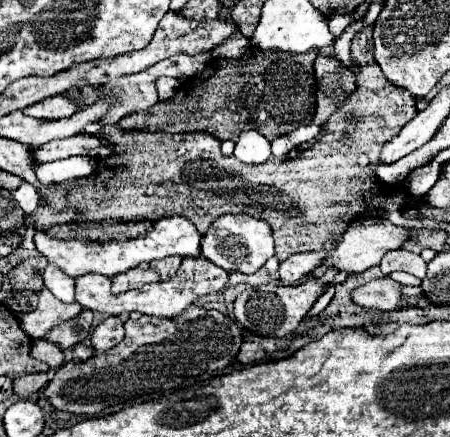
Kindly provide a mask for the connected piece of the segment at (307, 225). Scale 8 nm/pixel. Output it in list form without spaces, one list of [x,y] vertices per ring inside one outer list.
[[[365,26],[353,38],[351,48],[353,63],[359,66],[357,72],[357,90],[345,100],[345,104],[321,126],[321,134],[293,148],[285,158],[271,156],[263,164],[247,166],[239,162],[235,156],[223,156],[219,146],[221,142],[207,132],[183,132],[183,134],[167,134],[167,132],[141,132],[141,130],[123,130],[119,124],[101,128],[95,136],[103,138],[111,144],[113,152],[105,158],[97,158],[97,166],[91,176],[77,178],[67,190],[67,208],[55,212],[53,208],[39,206],[25,226],[33,224],[35,230],[49,230],[55,224],[65,224],[75,220],[77,216],[85,216],[85,220],[151,220],[157,222],[161,216],[185,216],[191,220],[201,234],[207,232],[213,220],[221,214],[249,214],[253,218],[265,220],[271,226],[275,238],[275,254],[281,260],[287,260],[291,254],[299,252],[313,252],[325,246],[325,240],[337,232],[337,228],[347,228],[353,220],[377,220],[385,218],[383,210],[383,194],[373,196],[373,190],[383,186],[375,178],[375,166],[379,164],[377,156],[385,142],[389,142],[405,122],[409,122],[415,114],[415,102],[409,92],[403,88],[393,88],[389,80],[385,80],[379,64],[373,55],[373,26]]]

